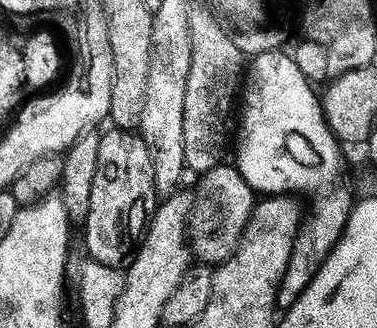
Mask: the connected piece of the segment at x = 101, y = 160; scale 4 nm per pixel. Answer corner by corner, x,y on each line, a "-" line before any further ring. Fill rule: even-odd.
108,127
96,145
96,166
88,189
88,214
84,217
87,256
106,263
106,267
123,270
131,262
157,204
153,164
139,132

